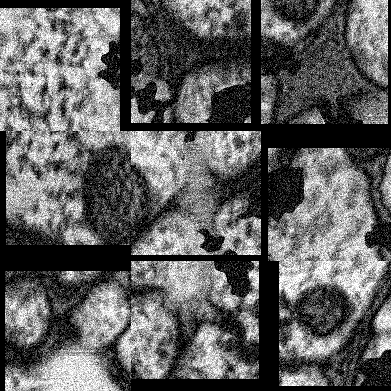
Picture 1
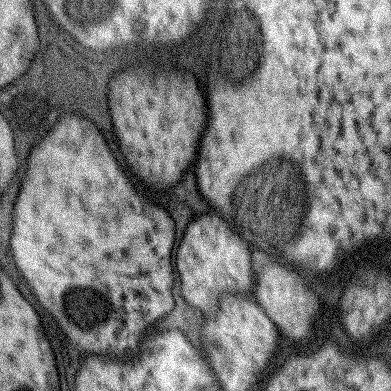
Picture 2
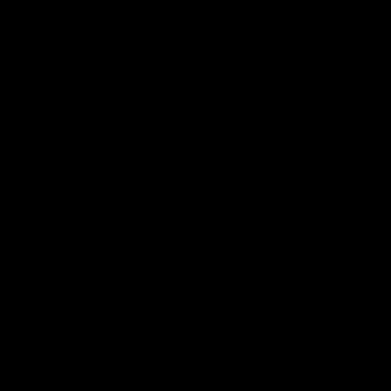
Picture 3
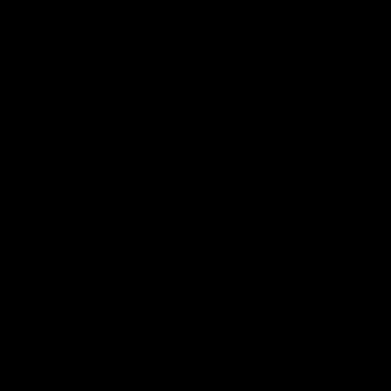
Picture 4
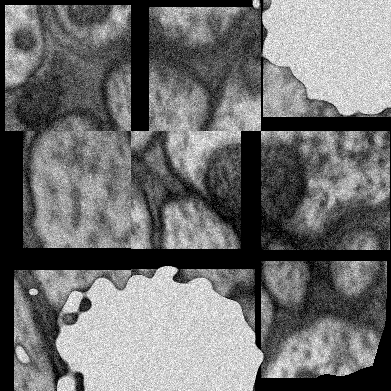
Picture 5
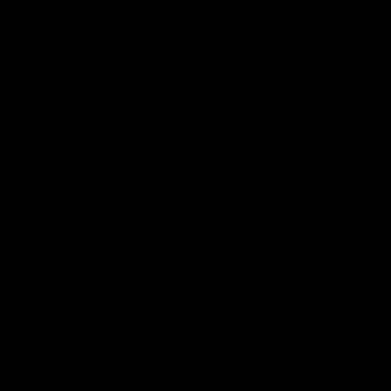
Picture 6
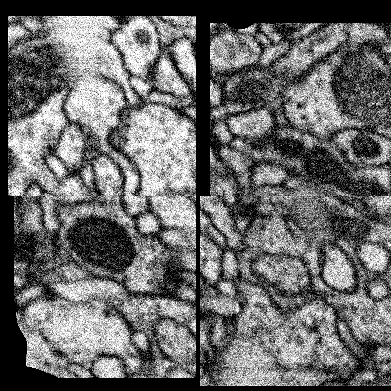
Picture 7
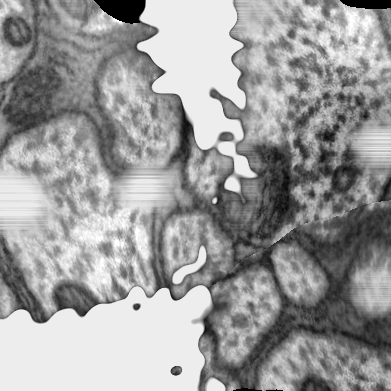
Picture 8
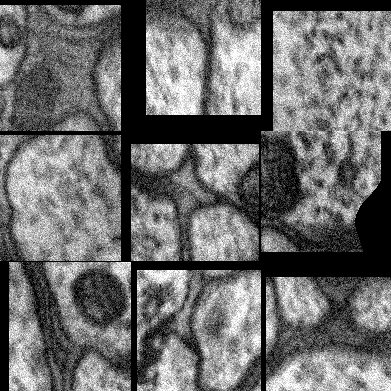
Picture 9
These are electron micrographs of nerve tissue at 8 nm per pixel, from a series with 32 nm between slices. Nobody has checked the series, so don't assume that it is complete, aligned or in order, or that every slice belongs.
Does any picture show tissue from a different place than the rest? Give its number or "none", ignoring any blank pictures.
7

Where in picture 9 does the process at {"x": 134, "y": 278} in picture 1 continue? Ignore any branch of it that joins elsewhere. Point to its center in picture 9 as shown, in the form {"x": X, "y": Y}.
{"x": 226, "y": 236}

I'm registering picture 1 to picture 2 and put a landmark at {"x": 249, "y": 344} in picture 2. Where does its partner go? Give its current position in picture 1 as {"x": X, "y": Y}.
{"x": 140, "y": 333}

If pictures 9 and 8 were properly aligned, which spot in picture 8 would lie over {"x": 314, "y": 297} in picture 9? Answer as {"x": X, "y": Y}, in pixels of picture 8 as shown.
{"x": 313, "y": 273}

